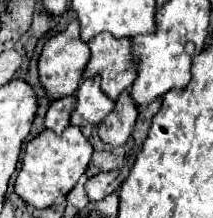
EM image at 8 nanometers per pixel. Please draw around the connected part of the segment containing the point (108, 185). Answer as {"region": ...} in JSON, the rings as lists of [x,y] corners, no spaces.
{"region":[[[107,171],[107,173],[93,175],[85,183],[85,191],[87,191],[89,201],[101,201],[109,193],[113,193],[115,191],[115,179],[117,179],[117,171]]]}

